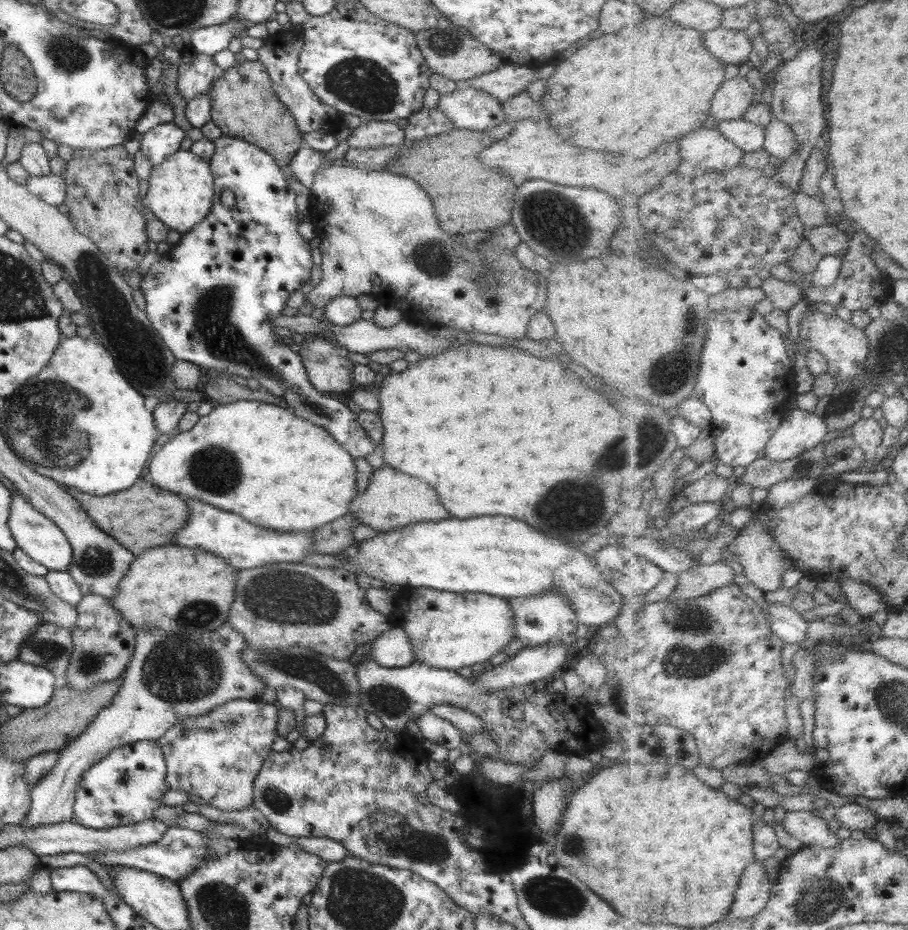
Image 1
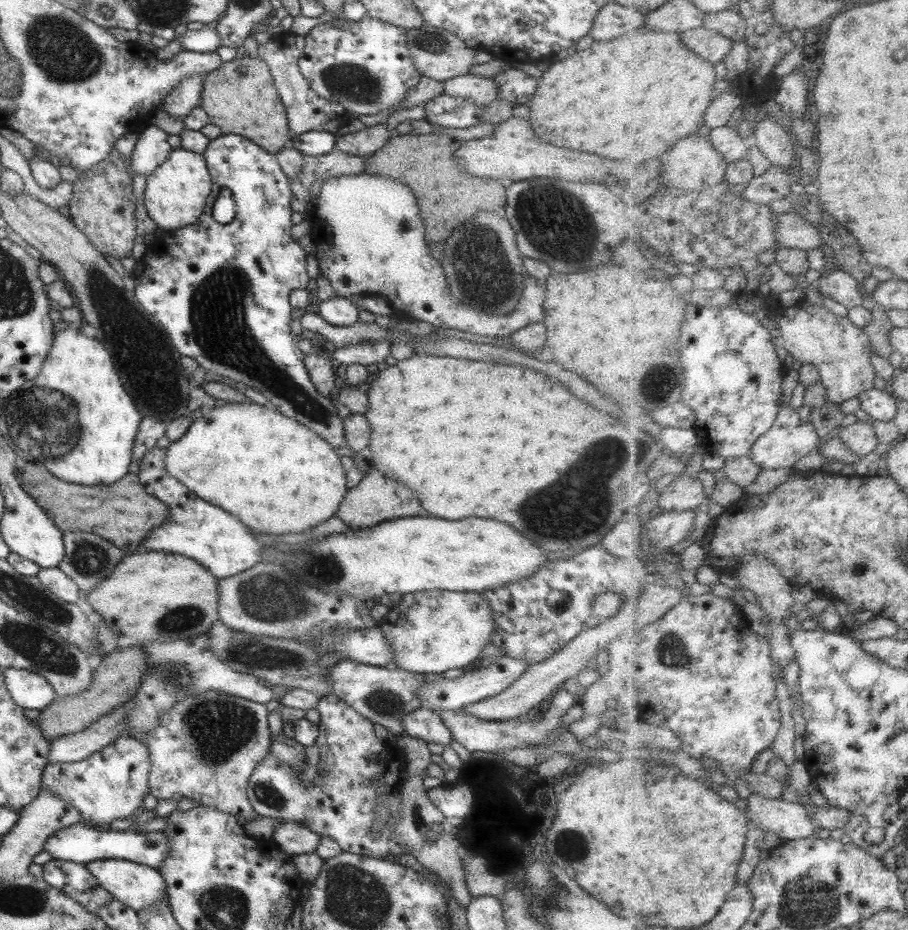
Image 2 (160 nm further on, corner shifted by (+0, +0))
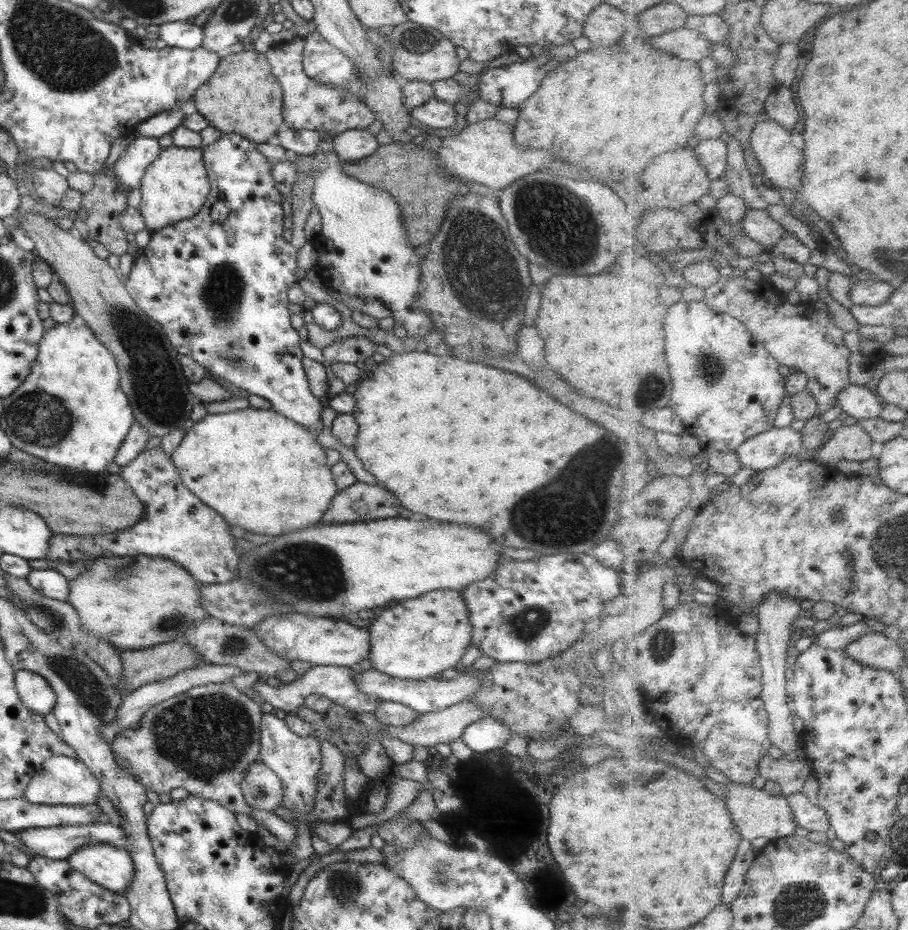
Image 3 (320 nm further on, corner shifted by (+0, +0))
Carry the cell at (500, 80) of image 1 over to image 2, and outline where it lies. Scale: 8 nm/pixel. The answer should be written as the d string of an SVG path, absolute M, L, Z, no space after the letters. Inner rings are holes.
M467 73L445 80L442 84L443 95L467 99L479 109L497 99L497 87L495 87L495 83L491 81L491 78L482 78Z

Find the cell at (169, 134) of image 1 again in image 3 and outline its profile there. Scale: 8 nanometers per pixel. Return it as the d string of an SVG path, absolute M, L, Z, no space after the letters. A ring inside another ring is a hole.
M137 136L131 140L111 167L116 181L127 192L139 188L145 168L157 158L160 150L157 139L152 137Z

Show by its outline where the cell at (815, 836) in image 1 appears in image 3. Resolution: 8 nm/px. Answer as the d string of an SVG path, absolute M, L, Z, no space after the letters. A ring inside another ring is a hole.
M731 781L723 786L725 789L724 801L732 812L732 819L736 827L746 840L755 840L759 836L765 836L770 841L777 840L784 836L791 836L801 829L796 822L796 817L785 794L774 795L764 788L755 788L751 785Z

